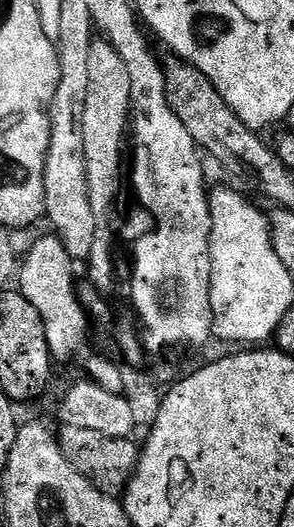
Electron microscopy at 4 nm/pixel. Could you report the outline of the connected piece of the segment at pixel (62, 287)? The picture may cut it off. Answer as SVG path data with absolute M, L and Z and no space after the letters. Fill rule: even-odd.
M54 235L39 237L31 245L27 258L22 258L17 269L17 288L20 293L37 307L37 315L45 323L45 339L49 339L49 351L52 358L67 361L87 341L88 314L79 302L75 277L71 274L73 259L69 251ZM19 281L19 282L18 282Z

